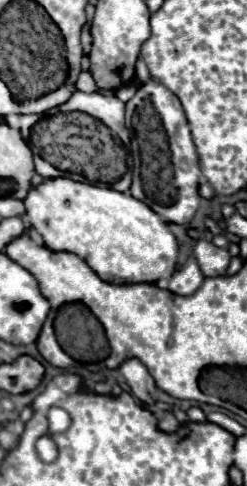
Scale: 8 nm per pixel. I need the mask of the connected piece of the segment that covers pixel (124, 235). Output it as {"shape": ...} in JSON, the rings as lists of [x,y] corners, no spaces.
{"shape":[[[47,178],[39,186],[31,188],[23,200],[27,218],[31,226],[41,234],[45,246],[57,252],[71,252],[83,258],[91,270],[111,284],[139,284],[139,282],[157,282],[173,274],[177,264],[179,246],[169,226],[141,200],[131,194],[117,192],[109,186],[95,186],[85,182],[75,182],[71,178]]]}

